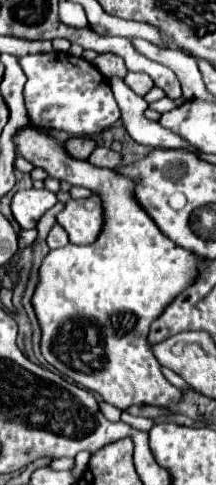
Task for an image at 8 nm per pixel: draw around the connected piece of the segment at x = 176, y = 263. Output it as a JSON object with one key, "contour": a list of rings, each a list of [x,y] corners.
{"contour":[[[26,127],[18,137],[18,153],[32,165],[42,167],[50,177],[58,181],[68,181],[70,185],[82,185],[98,195],[102,195],[106,209],[106,225],[102,237],[94,245],[72,245],[50,251],[38,269],[38,283],[32,295],[32,307],[36,311],[42,341],[40,349],[44,359],[56,367],[60,373],[72,377],[78,385],[96,391],[106,403],[128,409],[130,405],[172,405],[180,397],[180,389],[170,385],[160,371],[150,343],[146,341],[152,319],[156,319],[164,307],[198,275],[200,257],[174,245],[160,229],[150,221],[144,209],[134,201],[134,183],[116,171],[100,169],[88,161],[72,159],[60,143],[52,137],[38,133],[36,127]]]}

